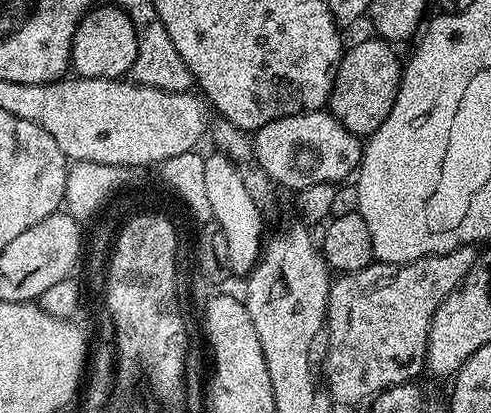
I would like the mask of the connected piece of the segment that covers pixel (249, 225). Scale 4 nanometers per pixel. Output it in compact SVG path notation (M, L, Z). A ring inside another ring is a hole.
M209 154L204 160L206 165L206 189L210 196L212 218L226 233L226 253L228 254L228 269L233 276L247 276L256 267L262 254L264 235L264 219L262 209L254 205L254 197L250 197L246 185L242 181L240 168L235 167L225 155Z

